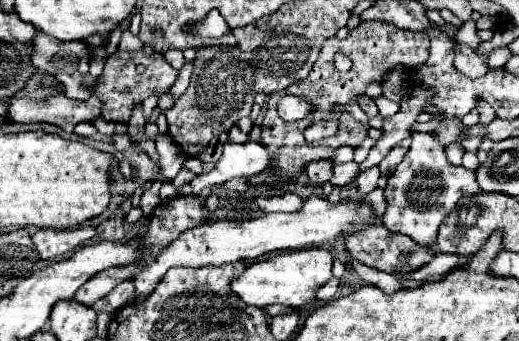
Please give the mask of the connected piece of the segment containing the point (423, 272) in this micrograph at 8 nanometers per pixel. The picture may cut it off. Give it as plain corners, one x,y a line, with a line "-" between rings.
439,253
435,255
427,265
423,265
421,269
417,269
415,273
411,273
411,277
415,281
435,281
441,279
445,273
449,273
455,267
467,265
469,257
461,257
461,255
447,255
447,253

